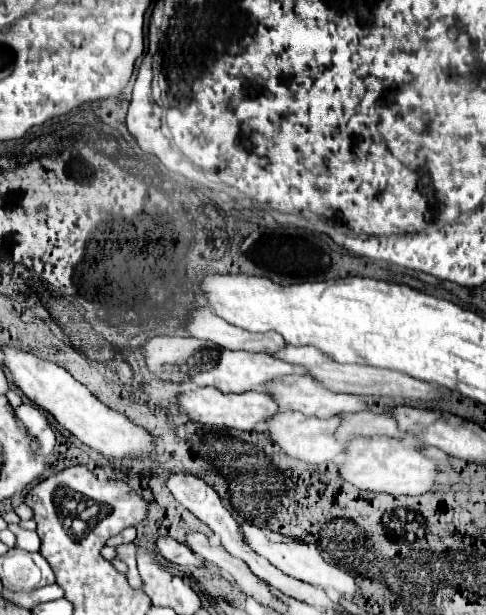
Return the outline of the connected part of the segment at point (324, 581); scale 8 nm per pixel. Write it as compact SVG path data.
M243 525L243 535L249 539L249 545L253 547L253 551L257 551L259 555L263 555L265 559L269 559L269 563L273 563L277 569L281 569L283 573L287 573L289 577L295 577L299 581L305 583L313 583L313 585L321 585L321 587L329 587L329 585L337 585L337 593L345 595L347 599L355 599L357 595L363 597L361 587L357 585L357 581L343 569L327 563L321 553L317 551L315 545L311 543L303 543L291 537L285 537L281 533L273 533L269 529L261 529L255 525Z

